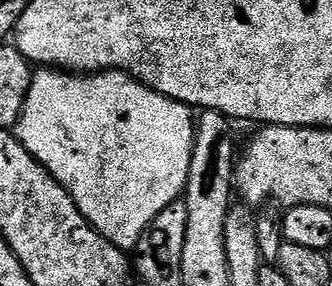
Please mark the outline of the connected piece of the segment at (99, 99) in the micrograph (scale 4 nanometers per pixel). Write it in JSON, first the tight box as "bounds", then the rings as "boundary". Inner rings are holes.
{"bounds":[16,66,196,250],"boundary":[[[42,66],[31,75],[28,94],[24,98],[22,113],[16,125],[16,135],[18,141],[24,146],[24,150],[28,150],[28,154],[32,154],[32,158],[36,158],[36,162],[40,162],[40,166],[44,166],[44,170],[48,170],[48,174],[52,174],[52,178],[56,178],[56,182],[60,182],[60,186],[64,186],[64,190],[68,190],[68,194],[72,198],[72,202],[76,202],[80,214],[84,214],[86,221],[105,240],[112,242],[117,248],[133,250],[146,227],[156,218],[156,214],[160,214],[169,204],[175,203],[185,193],[188,174],[192,166],[195,127],[196,116],[190,105],[176,102],[172,98],[144,86],[138,80],[133,80],[126,72],[75,74]]]}

